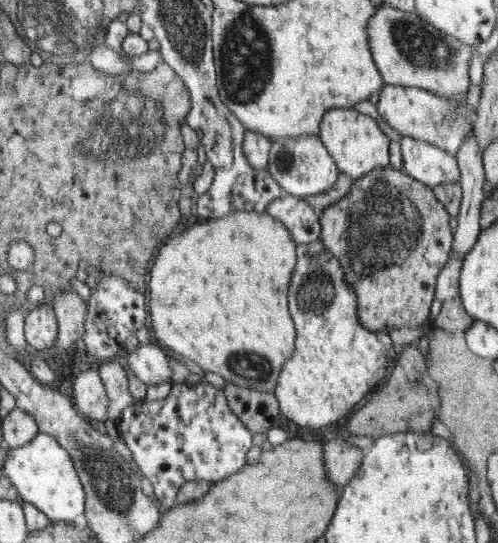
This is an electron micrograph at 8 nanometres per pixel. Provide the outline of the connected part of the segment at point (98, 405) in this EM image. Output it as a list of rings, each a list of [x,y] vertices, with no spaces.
[[[87,365],[73,383],[74,403],[80,413],[86,414],[96,421],[108,420],[110,397],[103,383],[98,365]]]

